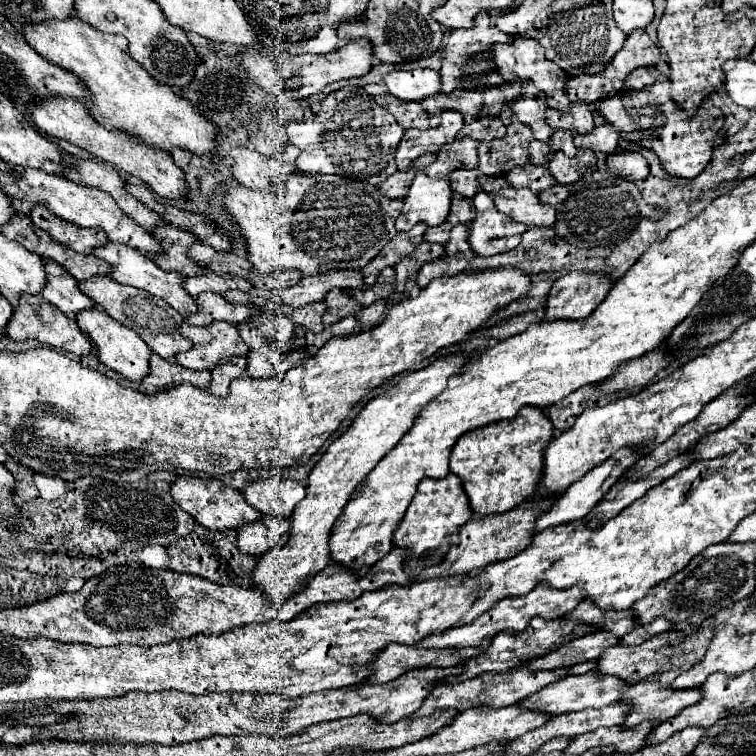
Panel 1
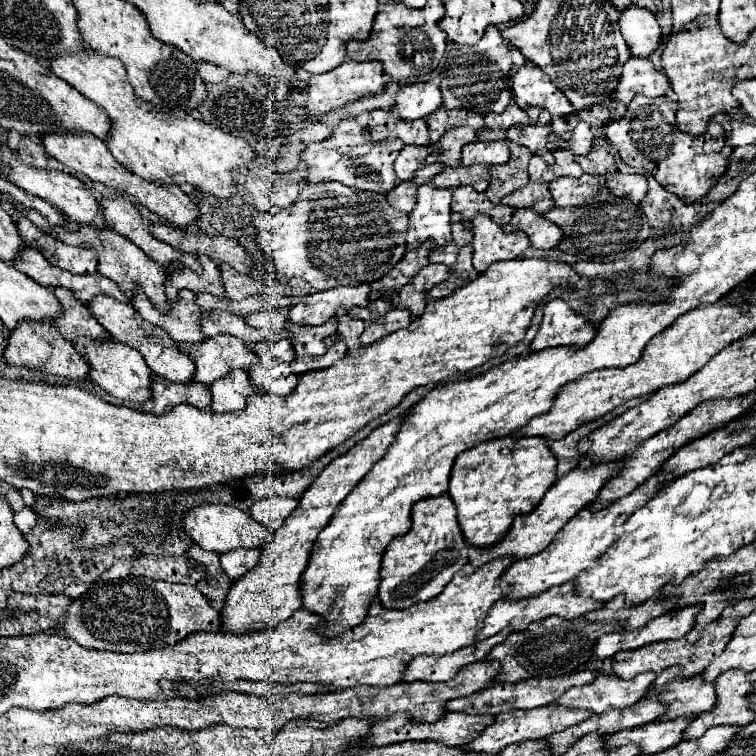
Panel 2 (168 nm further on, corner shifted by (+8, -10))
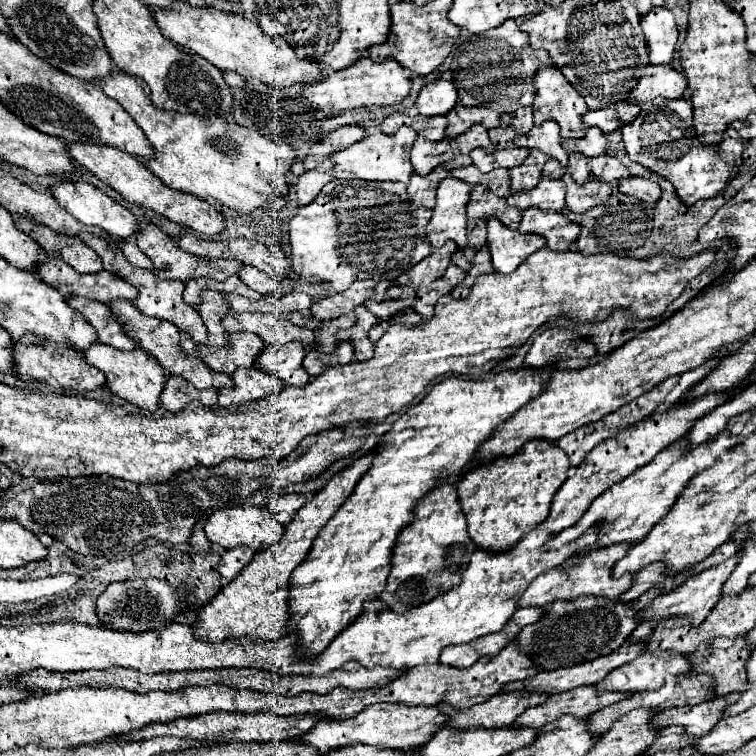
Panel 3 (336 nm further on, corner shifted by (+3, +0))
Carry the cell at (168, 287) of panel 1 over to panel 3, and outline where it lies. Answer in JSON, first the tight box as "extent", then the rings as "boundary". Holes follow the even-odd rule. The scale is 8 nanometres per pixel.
{"extent":[199,291,229,347],"boundary":[[[209,291],[203,293],[203,301],[199,305],[199,315],[207,327],[207,345],[213,347],[225,347],[227,345],[227,337],[225,337],[225,329],[221,325],[223,315],[229,311],[229,305],[223,299],[223,293],[219,291]]]}

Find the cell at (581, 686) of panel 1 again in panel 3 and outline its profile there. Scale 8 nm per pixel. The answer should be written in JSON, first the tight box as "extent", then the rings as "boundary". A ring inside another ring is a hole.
{"extent":[597,653,689,691],"boundary":[[[661,653],[661,655],[639,655],[635,661],[613,669],[605,681],[597,685],[601,691],[655,691],[659,689],[669,675],[683,675],[689,671],[689,661],[685,655]]]}

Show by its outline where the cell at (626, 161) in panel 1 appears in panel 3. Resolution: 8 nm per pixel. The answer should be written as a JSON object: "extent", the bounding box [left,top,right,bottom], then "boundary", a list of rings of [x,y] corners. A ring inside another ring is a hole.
{"extent":[619,177,661,203],"boundary":[[[645,177],[619,179],[619,191],[625,195],[633,195],[645,203],[655,203],[661,197],[661,187]]]}

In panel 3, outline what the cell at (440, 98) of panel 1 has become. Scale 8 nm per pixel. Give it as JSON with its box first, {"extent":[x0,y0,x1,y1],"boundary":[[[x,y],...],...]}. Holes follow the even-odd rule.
{"extent":[445,105,499,137],"boundary":[[[455,105],[455,109],[445,115],[445,119],[449,123],[445,129],[447,137],[457,137],[457,135],[465,133],[475,123],[483,123],[487,129],[499,125],[499,113],[495,115],[485,105],[473,105],[473,107]]]}

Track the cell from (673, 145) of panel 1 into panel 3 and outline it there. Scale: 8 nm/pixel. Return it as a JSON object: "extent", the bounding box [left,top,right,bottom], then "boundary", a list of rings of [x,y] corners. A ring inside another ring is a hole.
{"extent":[621,101,743,205],"boundary":[[[655,101],[643,103],[641,111],[645,115],[637,115],[629,125],[625,125],[625,129],[621,129],[629,159],[669,179],[685,205],[693,205],[699,199],[719,195],[725,189],[727,181],[737,175],[743,161],[743,143],[739,139],[739,133],[733,127],[727,127],[725,139],[719,145],[703,145],[699,143],[697,133],[691,125],[679,123],[679,115],[675,109],[661,109],[667,113],[659,113],[657,107],[659,103]]]}

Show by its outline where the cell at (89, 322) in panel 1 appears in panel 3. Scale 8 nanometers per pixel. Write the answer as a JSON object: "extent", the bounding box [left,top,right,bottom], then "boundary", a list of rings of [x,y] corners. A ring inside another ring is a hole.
{"extent":[85,343,165,411],"boundary":[[[95,343],[85,351],[85,361],[89,361],[93,367],[97,367],[99,371],[105,373],[107,387],[115,395],[123,397],[125,401],[129,401],[129,403],[133,403],[145,411],[155,411],[159,407],[157,399],[159,399],[163,385],[165,385],[165,371],[155,361],[155,357],[151,357],[141,347],[137,347],[133,351],[123,351],[123,349],[103,345],[103,343]]]}

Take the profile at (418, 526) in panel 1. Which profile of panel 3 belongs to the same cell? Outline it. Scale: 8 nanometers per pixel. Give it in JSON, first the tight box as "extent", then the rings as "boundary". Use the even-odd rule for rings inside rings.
{"extent":[379,483,475,613],"boundary":[[[451,483],[437,485],[437,489],[427,493],[427,497],[417,503],[413,521],[399,533],[391,559],[391,573],[379,599],[393,611],[403,613],[437,597],[439,593],[445,593],[461,583],[461,573],[467,567],[473,551],[475,543],[465,527],[465,515],[459,505],[457,489]]]}

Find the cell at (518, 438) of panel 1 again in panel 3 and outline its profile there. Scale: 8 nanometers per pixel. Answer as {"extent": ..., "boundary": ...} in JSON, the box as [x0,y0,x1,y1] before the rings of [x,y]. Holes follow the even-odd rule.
{"extent":[457,439,567,551],"boundary":[[[545,439],[527,441],[511,457],[495,457],[493,461],[473,465],[457,483],[461,509],[467,517],[467,531],[473,543],[487,551],[505,551],[517,545],[539,521],[545,521],[551,499],[567,479],[567,471],[567,453]]]}

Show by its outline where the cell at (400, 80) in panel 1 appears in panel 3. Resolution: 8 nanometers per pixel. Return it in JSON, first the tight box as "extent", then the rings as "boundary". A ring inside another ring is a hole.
{"extent":[415,79,457,117],"boundary":[[[435,79],[433,83],[427,83],[415,101],[415,109],[419,115],[433,117],[433,115],[445,115],[457,105],[457,89],[451,81]]]}

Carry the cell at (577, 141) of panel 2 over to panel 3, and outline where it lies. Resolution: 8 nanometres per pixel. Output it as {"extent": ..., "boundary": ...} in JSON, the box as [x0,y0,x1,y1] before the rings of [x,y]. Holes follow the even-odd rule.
{"extent":[563,127,607,157],"boundary":[[[589,127],[585,137],[581,139],[563,139],[563,149],[565,151],[579,151],[579,153],[585,153],[587,157],[597,157],[601,153],[607,153],[607,137],[601,129],[597,127]]]}

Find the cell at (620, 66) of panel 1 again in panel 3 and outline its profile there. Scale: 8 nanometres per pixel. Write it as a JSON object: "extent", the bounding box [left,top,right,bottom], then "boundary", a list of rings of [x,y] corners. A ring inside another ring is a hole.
{"extent":[627,65,687,103],"boundary":[[[645,65],[641,69],[641,77],[637,81],[637,87],[627,95],[627,103],[645,103],[659,95],[667,99],[683,97],[687,87],[687,81],[683,73],[673,69],[671,65]]]}

